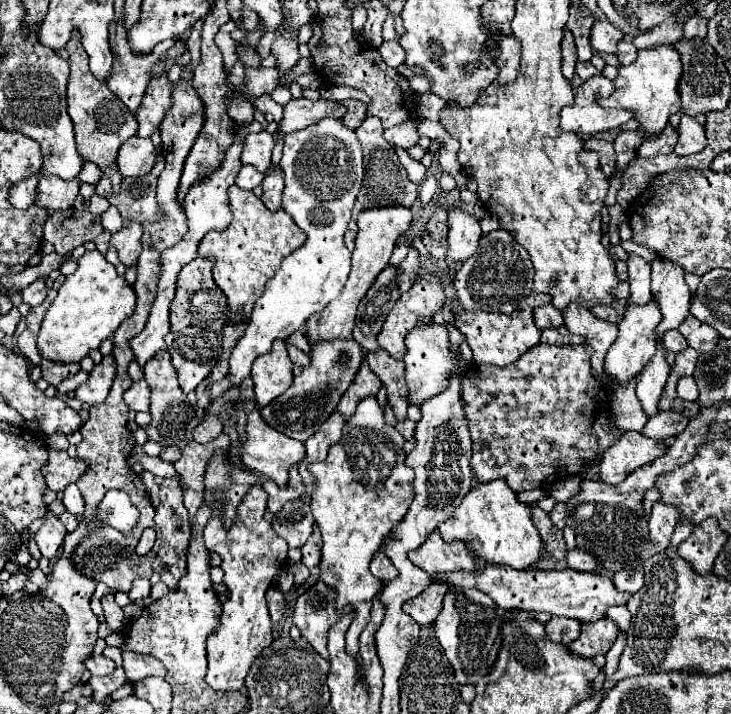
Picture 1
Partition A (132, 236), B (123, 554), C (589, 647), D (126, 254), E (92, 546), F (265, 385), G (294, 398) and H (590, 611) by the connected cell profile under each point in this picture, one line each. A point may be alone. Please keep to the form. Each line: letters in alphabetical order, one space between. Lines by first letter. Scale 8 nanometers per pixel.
A D
B E
C
F
G
H

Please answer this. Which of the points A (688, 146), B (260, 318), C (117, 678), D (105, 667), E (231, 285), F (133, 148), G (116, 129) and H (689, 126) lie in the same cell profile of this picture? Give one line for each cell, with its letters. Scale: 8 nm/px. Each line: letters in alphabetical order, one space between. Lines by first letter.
A H
B
C
D
E
F
G

